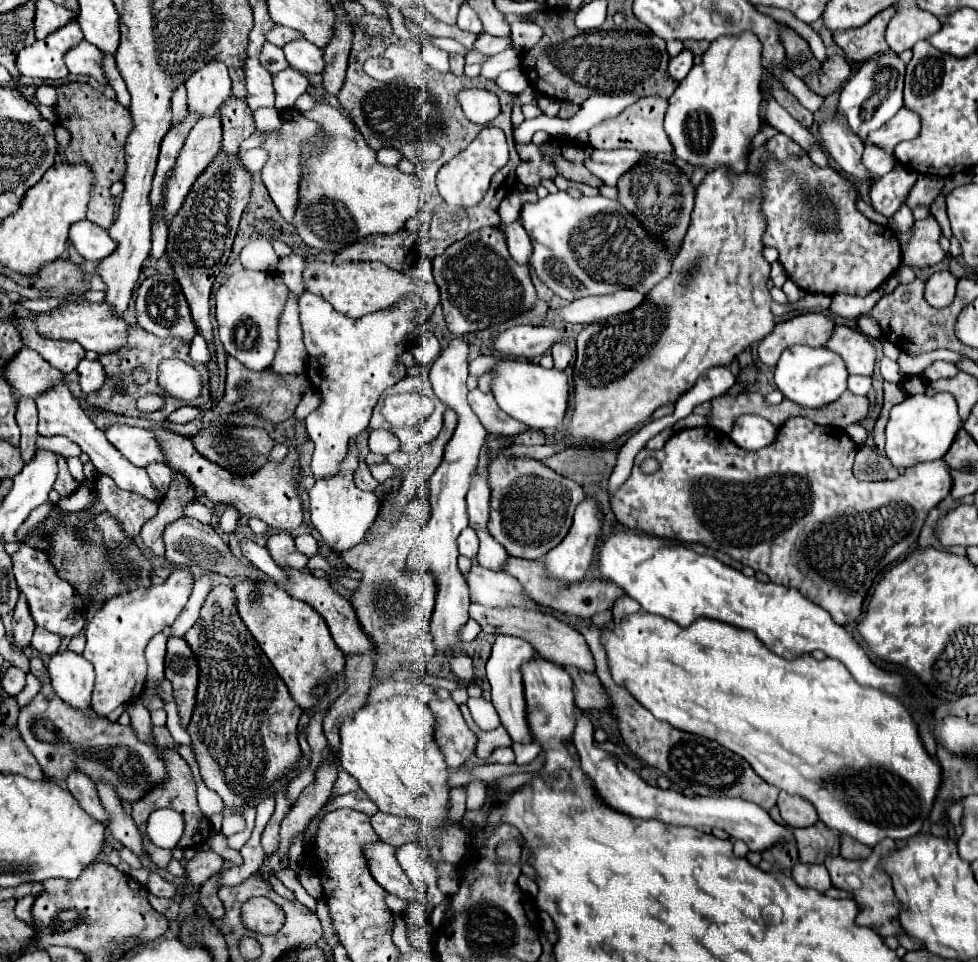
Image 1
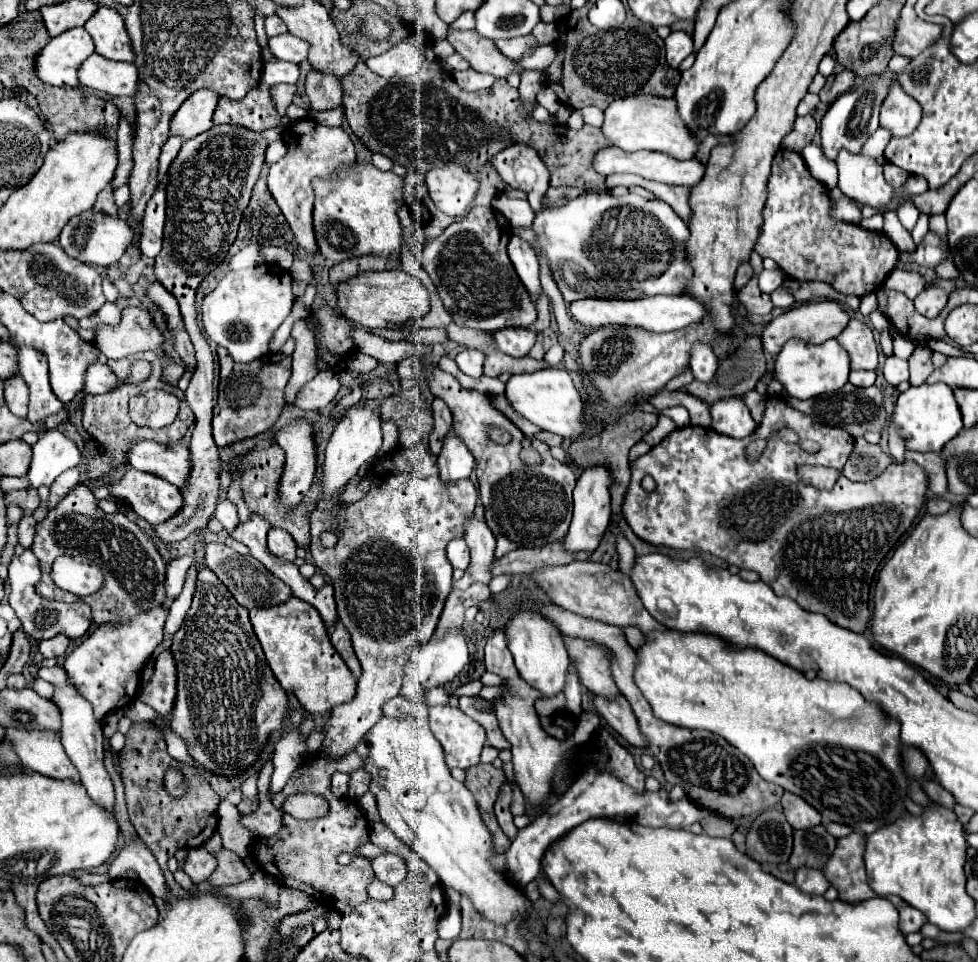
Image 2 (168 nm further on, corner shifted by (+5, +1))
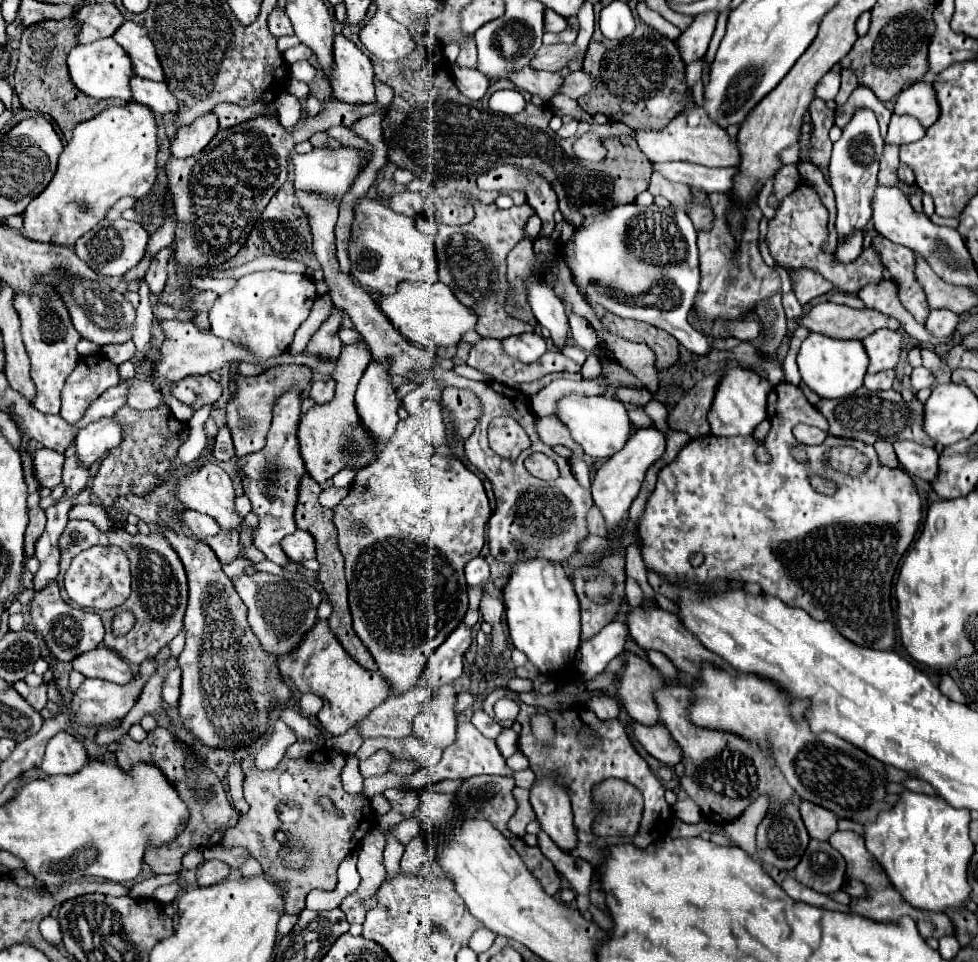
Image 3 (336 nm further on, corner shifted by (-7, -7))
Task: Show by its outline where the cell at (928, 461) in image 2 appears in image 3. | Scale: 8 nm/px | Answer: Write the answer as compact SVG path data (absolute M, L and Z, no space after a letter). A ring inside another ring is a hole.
M908 440L894 442L894 450L898 456L898 462L910 476L918 476L922 480L934 480L934 474L938 472L938 450L928 448L922 444L914 444Z

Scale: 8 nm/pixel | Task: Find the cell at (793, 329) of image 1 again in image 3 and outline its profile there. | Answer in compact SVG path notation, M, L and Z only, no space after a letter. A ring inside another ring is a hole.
M822 302L814 306L810 314L802 316L800 326L806 326L810 332L822 332L840 340L864 340L880 328L898 330L900 322L874 308L856 310L834 302Z

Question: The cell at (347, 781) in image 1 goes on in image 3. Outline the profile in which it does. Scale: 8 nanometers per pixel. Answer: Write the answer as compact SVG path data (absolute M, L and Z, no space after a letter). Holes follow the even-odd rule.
M380 750L374 756L370 756L370 758L366 758L366 760L360 762L360 772L362 772L364 778L368 778L368 776L380 776L380 774L388 772L390 762L392 762L392 754L388 750Z

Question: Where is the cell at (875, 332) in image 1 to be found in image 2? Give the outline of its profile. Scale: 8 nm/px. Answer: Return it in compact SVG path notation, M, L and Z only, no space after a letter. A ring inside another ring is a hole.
M866 294L862 298L862 304L860 304L860 314L864 318L868 317L870 312L874 312L878 308L878 300L876 300L876 294Z

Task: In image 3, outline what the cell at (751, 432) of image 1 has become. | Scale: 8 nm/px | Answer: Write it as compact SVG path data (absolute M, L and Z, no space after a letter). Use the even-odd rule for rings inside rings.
M728 368L718 382L710 412L708 424L714 436L750 436L754 428L768 418L766 414L766 396L772 384L768 378L762 378L754 370L748 368Z

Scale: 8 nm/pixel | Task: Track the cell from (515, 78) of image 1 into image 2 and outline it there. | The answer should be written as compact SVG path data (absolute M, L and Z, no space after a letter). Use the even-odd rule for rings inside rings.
M472 68L462 70L462 72L454 72L452 76L454 76L454 80L458 82L458 86L460 86L460 88L466 88L466 90L492 88L492 84L498 80L496 76L482 74L482 72L476 72L476 70L472 70Z

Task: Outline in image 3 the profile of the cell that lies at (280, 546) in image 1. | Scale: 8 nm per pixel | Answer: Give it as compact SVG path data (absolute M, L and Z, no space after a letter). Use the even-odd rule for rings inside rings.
M296 530L294 534L290 534L290 536L286 536L282 540L282 550L294 562L302 562L302 560L314 558L316 556L314 548L316 548L314 536L310 536L310 532L306 532L306 530Z

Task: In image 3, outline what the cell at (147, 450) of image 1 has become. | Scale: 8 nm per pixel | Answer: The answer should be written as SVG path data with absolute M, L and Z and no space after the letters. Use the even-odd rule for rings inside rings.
M206 464L198 472L186 476L186 478L180 478L178 480L178 486L176 486L176 496L190 510L196 510L196 512L202 512L202 514L212 516L220 524L220 528L224 532L238 532L238 534L242 532L244 518L234 508L234 498L236 498L234 496L234 486L232 486L232 480L228 478L228 474L220 466Z

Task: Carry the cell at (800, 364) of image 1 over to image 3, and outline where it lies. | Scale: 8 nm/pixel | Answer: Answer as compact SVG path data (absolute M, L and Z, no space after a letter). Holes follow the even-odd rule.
M812 332L798 350L798 366L802 380L820 398L842 398L862 386L862 378L868 368L868 354L860 340L834 340L826 334Z

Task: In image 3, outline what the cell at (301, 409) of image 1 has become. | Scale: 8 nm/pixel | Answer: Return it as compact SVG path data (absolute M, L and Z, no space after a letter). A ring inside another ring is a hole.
M324 378L320 382L314 382L310 394L316 398L316 404L326 404L334 396L334 380Z

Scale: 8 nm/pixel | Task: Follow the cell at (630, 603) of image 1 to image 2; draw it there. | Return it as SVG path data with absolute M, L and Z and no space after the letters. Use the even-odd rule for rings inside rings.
M630 626L630 628L624 628L624 634L626 634L626 640L628 640L628 644L630 644L632 648L638 648L638 646L644 642L644 636L642 636L642 632L640 632L638 628L634 628L634 626Z

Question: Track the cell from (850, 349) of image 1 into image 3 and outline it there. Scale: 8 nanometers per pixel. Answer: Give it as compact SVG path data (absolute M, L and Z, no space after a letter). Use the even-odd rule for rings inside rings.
M878 330L868 338L864 338L862 342L870 356L870 366L868 366L870 374L890 370L900 362L900 352L904 348L902 330Z

